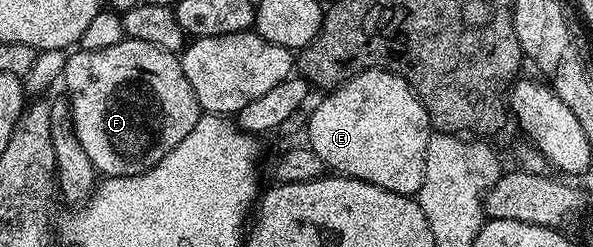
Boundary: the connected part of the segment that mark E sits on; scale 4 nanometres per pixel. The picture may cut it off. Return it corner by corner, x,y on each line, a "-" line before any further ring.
364,68
361,74
349,78
338,88
330,89
324,96
327,97
312,110
311,117
307,120
306,143
313,150
313,154
317,154
317,158
321,158
321,162
325,162
327,169
340,176
352,176
355,180
364,180
370,184
376,184
385,190
396,192
402,196
414,197
418,194
421,190
421,182
425,182
425,150
429,146
433,125
427,113
427,107
419,101
419,95
409,86
409,82
405,82
405,78
401,78
397,74
386,72
383,68

